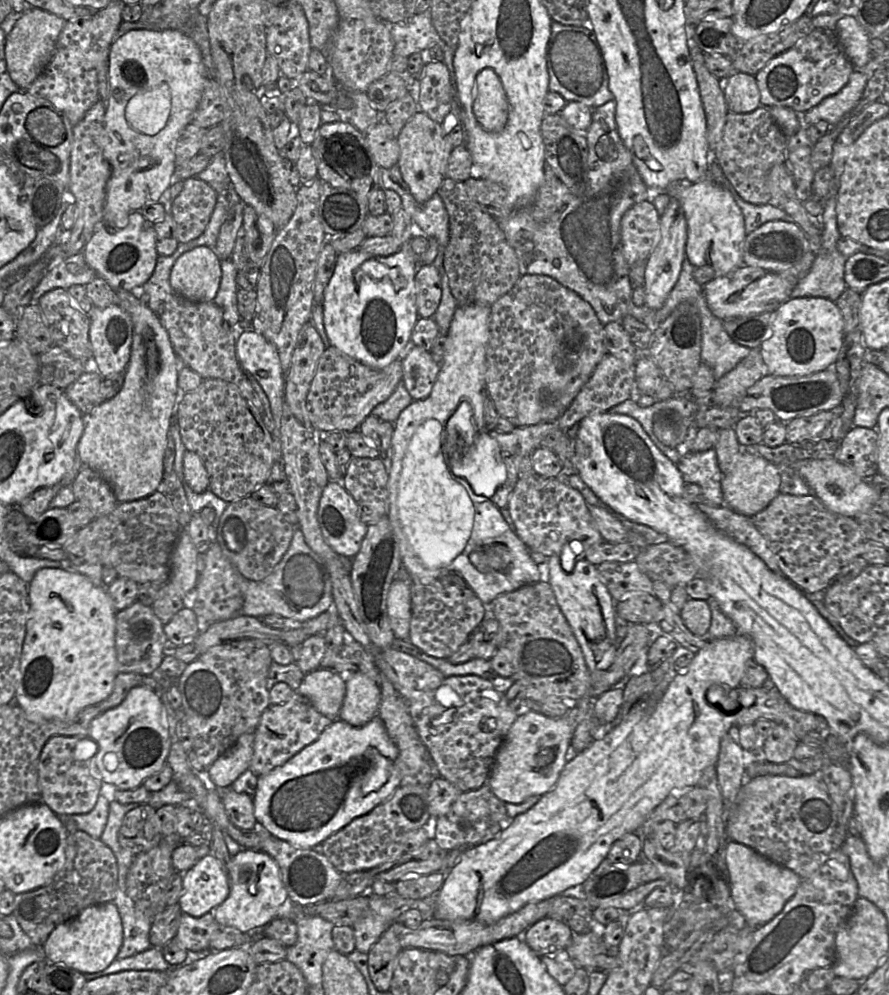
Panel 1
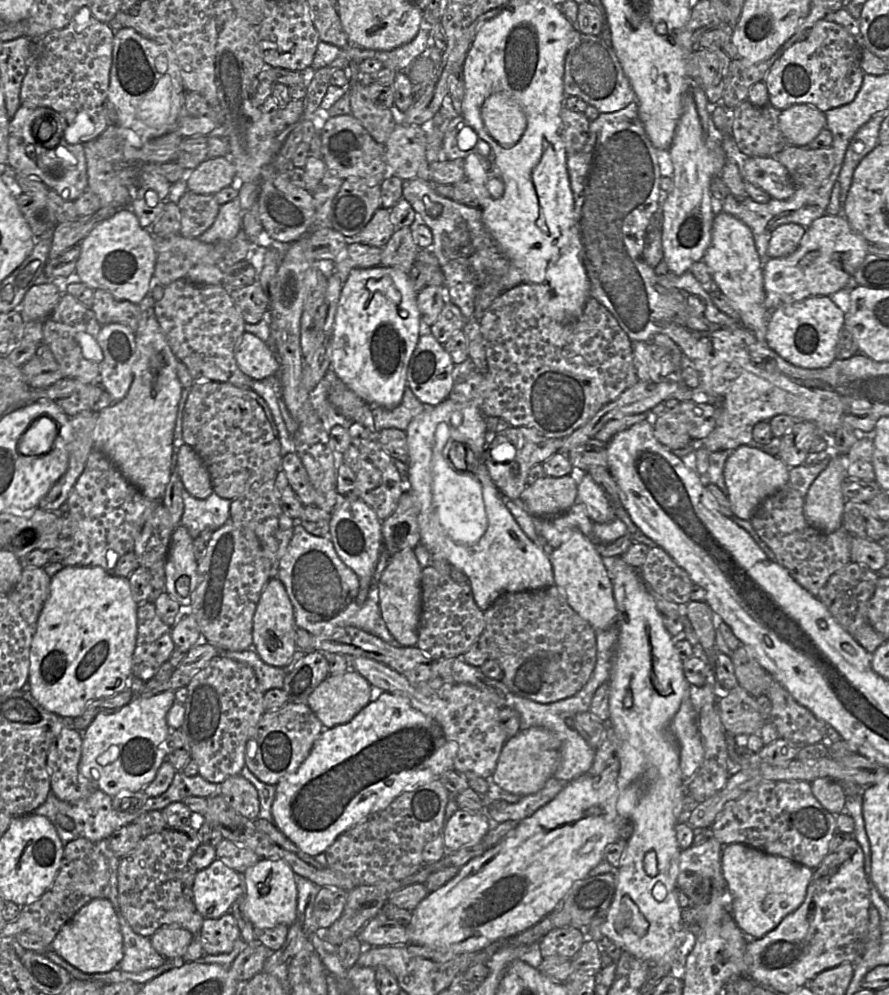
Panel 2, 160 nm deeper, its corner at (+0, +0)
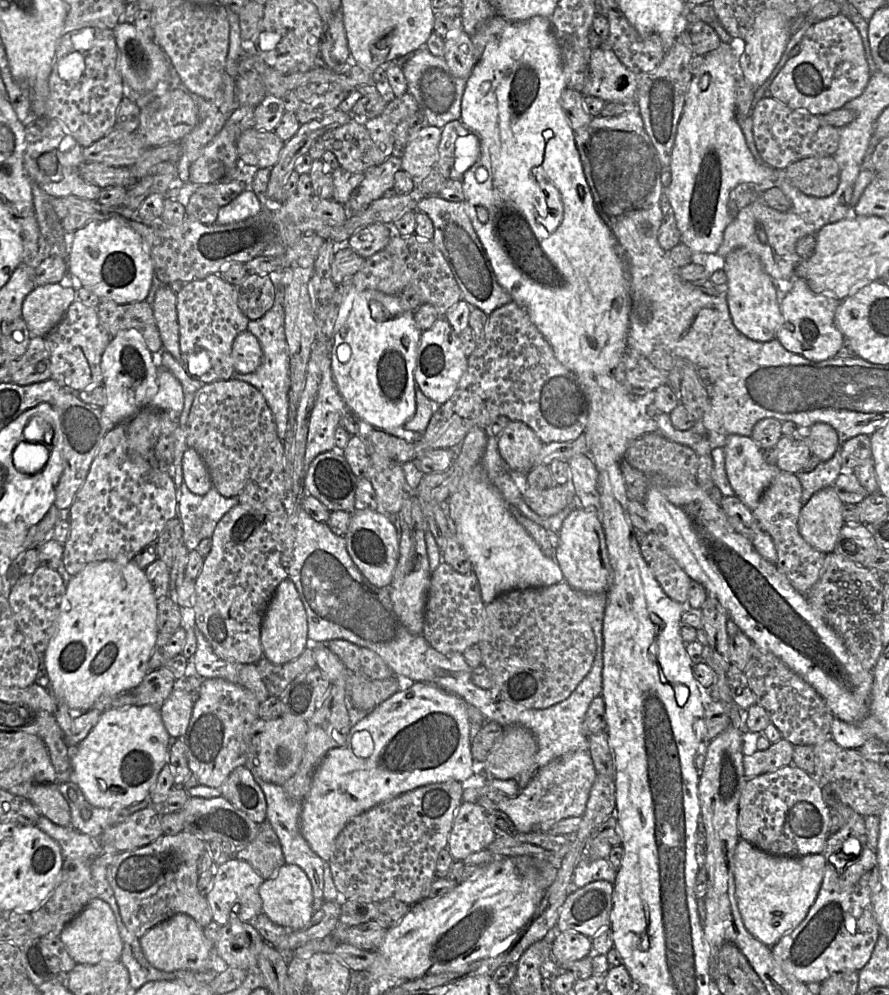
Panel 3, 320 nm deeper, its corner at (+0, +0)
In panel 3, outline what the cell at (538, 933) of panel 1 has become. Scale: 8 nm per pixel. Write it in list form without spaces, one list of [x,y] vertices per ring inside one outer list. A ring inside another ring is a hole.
[[[566,931],[557,934],[552,944],[551,957],[557,964],[567,965],[592,953],[592,938],[577,931]]]

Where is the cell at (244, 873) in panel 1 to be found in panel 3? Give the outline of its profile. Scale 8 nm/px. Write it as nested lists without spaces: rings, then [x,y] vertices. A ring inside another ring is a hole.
[[[285,863],[270,879],[266,879],[259,887],[262,913],[271,921],[287,930],[299,931],[308,927],[313,909],[312,884],[306,873],[297,865]]]

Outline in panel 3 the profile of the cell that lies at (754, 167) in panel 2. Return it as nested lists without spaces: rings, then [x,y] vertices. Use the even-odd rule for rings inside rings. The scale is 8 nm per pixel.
[[[721,42],[715,50],[707,53],[704,57],[702,67],[699,73],[693,76],[686,93],[669,167],[672,179],[667,188],[667,197],[681,234],[681,242],[688,246],[694,254],[712,254],[718,251],[723,240],[724,230],[731,221],[727,206],[731,190],[742,183],[773,187],[775,185],[775,171],[777,170],[764,162],[755,160],[737,122],[738,62],[731,45]]]

